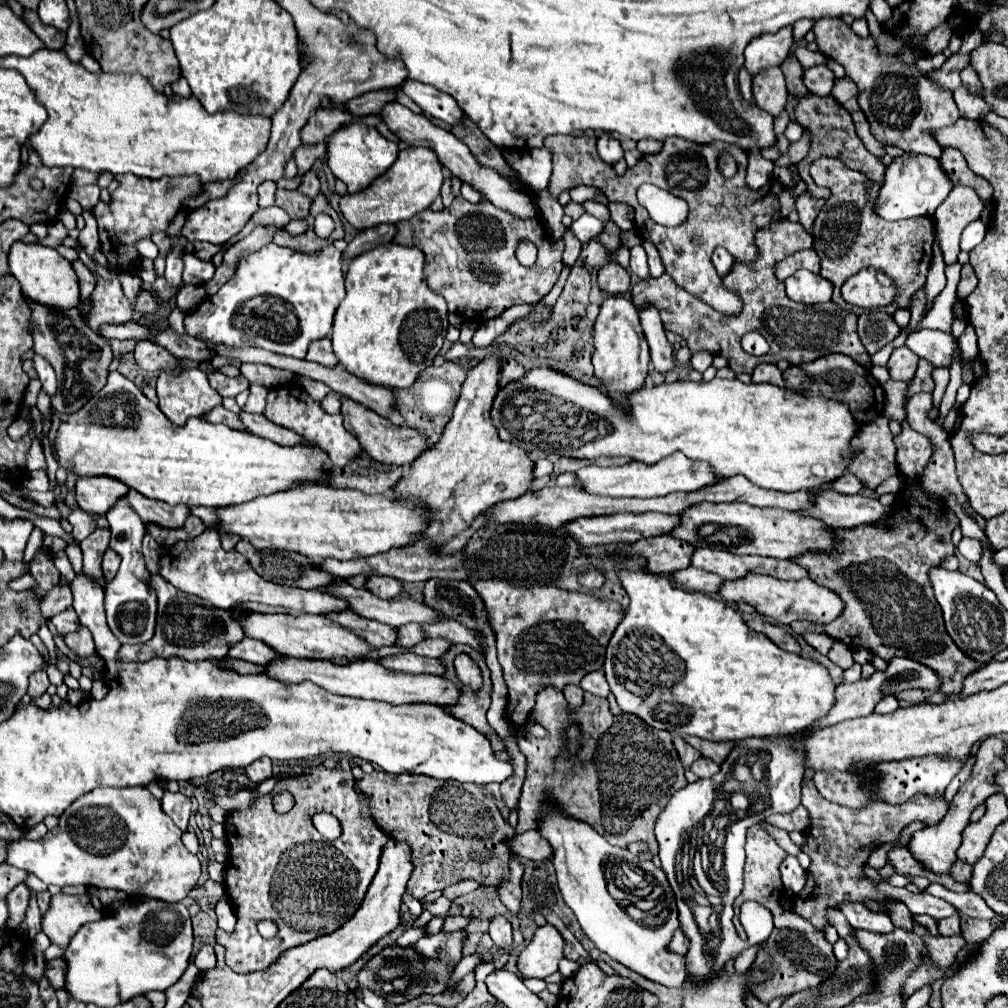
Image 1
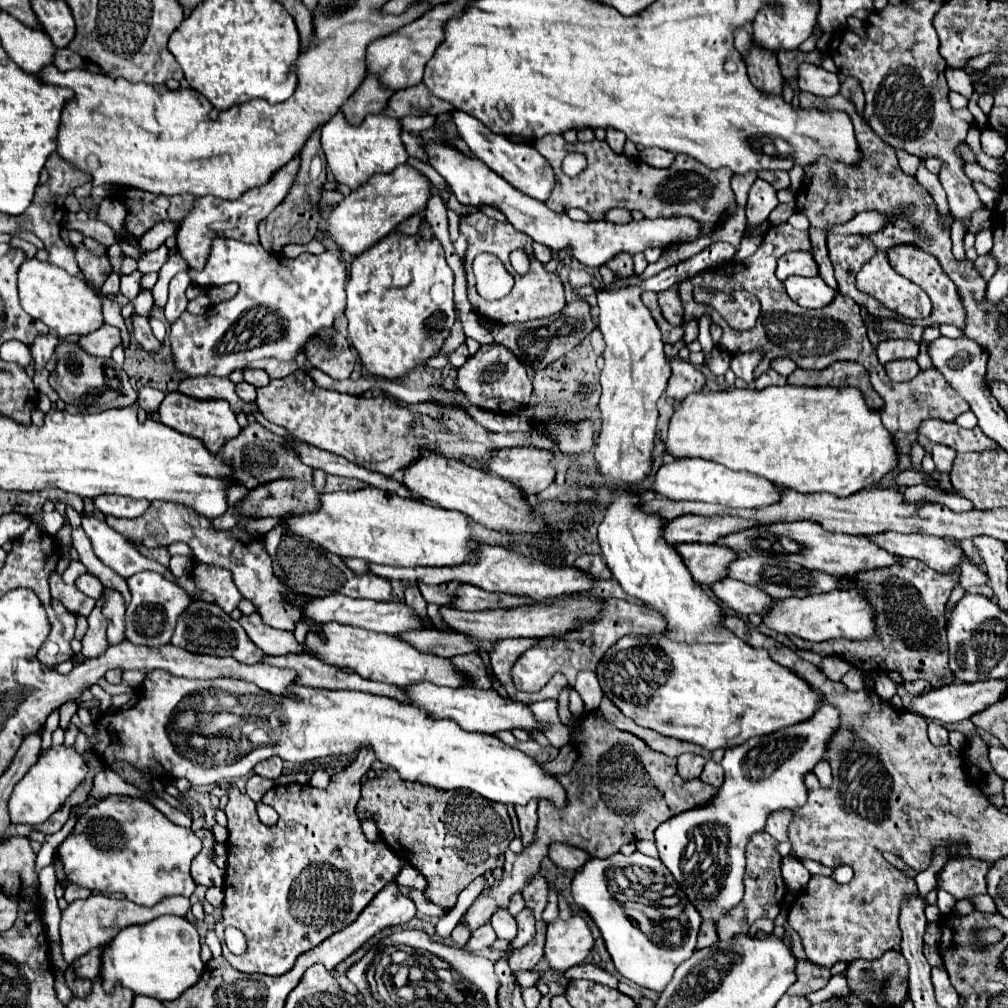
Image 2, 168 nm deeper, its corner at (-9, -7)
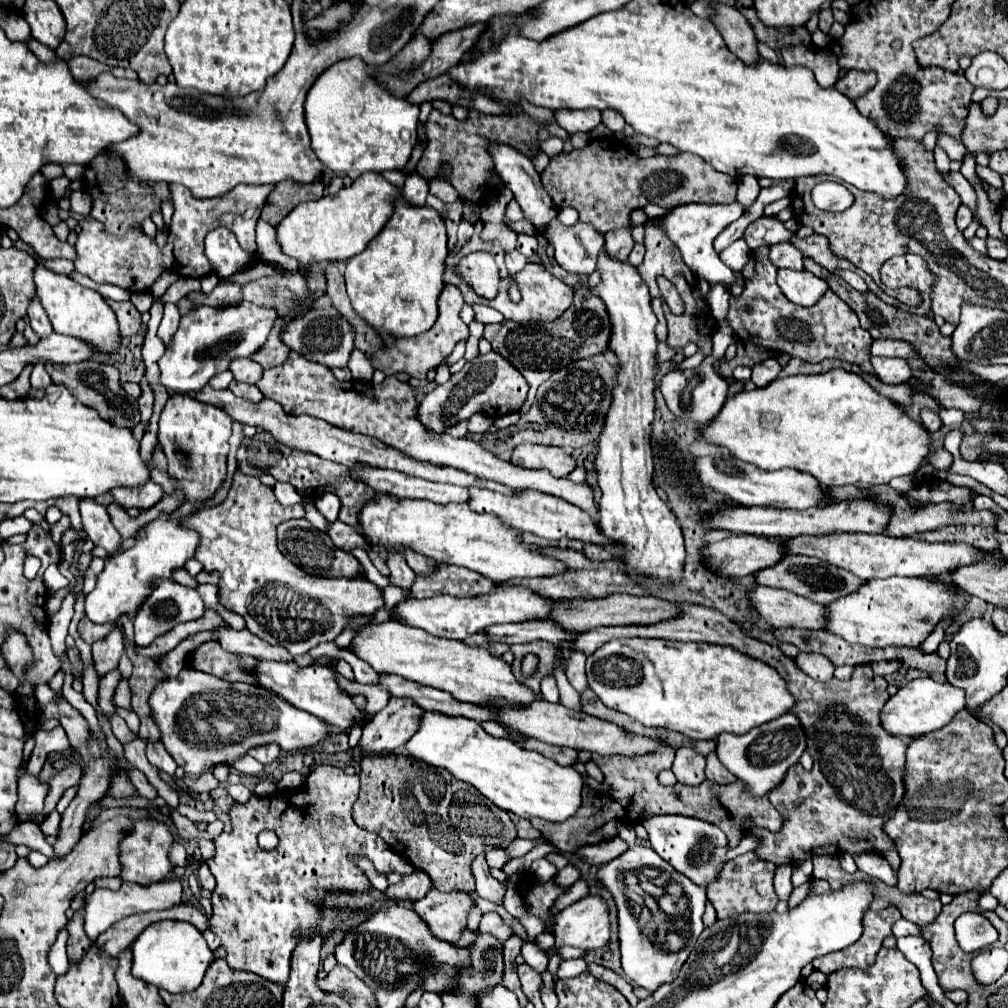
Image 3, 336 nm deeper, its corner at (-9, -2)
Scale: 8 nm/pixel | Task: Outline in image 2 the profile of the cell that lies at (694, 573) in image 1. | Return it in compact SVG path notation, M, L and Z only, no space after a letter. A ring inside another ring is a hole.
M731 577L717 581L713 585L713 593L741 617L747 617L751 613L757 613L763 617L773 605L771 595L767 595L765 591L759 591L759 587L751 587Z

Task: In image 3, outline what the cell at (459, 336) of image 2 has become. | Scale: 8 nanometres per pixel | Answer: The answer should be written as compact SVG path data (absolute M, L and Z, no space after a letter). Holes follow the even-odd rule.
M447 284L443 288L441 296L439 296L439 320L435 322L435 326L431 330L427 330L427 334L419 334L415 338L397 338L393 342L393 346L387 346L385 350L375 352L373 366L377 370L385 372L387 376L405 372L405 374L409 374L409 376L413 376L417 380L425 380L429 368L437 368L437 364L453 352L453 348L455 348L455 344L459 340L469 338L469 328L459 316L463 304L465 304L465 300L463 300L461 290L457 286L453 286L453 284Z

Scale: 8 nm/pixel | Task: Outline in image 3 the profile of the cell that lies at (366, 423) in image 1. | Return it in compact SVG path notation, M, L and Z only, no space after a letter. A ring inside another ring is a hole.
M469 486L469 508L475 512L489 512L497 516L503 524L519 530L519 532L531 532L535 536L547 538L547 540L579 540L579 542L591 542L591 544L603 544L603 534L599 534L599 526L595 526L597 520L593 520L585 510L571 506L563 498L555 498L551 494L539 492L539 490L515 490L513 494L501 494L477 486Z

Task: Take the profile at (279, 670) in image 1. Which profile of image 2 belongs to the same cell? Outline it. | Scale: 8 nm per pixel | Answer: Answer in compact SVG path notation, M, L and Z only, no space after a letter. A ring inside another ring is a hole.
M417 683L411 687L405 687L405 691L411 697L411 705L427 709L433 717L443 719L455 719L463 729L467 731L479 731L487 735L495 735L499 731L513 731L513 729L523 729L527 733L541 731L545 733L547 725L539 723L529 709L529 705L501 697L497 691L485 691L485 689L473 689L473 687L461 687L461 689L451 689L451 687L435 687L431 683Z

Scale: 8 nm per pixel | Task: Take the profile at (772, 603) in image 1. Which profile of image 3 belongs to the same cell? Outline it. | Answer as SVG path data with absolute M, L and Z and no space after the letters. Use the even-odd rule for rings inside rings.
M885 578L867 580L857 592L837 598L825 606L825 632L837 634L847 642L887 648L887 646L921 646L943 616L957 616L965 600L957 596L951 584L925 578Z

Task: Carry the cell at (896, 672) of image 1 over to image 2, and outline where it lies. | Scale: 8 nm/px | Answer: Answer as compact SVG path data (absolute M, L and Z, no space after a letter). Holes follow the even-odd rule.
M825 703L823 707L819 707L819 711L815 711L815 715L811 715L811 719L803 723L795 723L795 727L785 727L783 731L755 737L739 747L725 749L725 755L721 761L721 767L725 769L725 783L721 785L719 795L707 807L689 809L681 815L667 819L655 829L655 845L659 851L659 859L673 873L681 889L687 893L689 901L693 905L699 905L699 913L703 915L703 919L705 917L715 919L715 915L719 917L743 899L745 845L757 831L765 827L765 819L769 813L805 805L807 789L803 785L803 777L807 771L815 767L815 763L823 759L825 745L835 733L837 725L839 725L839 711Z

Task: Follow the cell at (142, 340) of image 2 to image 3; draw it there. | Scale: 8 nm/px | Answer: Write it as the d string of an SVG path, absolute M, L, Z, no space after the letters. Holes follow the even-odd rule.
M107 298L107 304L113 308L113 312L117 314L119 320L119 330L121 336L133 336L139 332L139 328L143 326L141 322L141 312L131 304L131 302L115 302Z

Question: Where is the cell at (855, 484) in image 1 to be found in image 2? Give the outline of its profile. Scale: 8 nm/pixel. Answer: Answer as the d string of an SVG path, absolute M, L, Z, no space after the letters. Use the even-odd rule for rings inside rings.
M901 471L901 473L895 477L895 481L897 481L899 485L905 485L905 487L917 485L917 483L925 483L923 475L921 475L921 473L915 473L915 471Z

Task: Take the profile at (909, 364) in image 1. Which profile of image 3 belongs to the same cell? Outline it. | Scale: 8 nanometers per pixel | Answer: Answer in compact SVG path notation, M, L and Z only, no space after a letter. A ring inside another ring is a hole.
M873 356L871 364L873 364L879 380L885 384L903 384L911 378L911 368L909 368L907 360L903 360L903 358Z

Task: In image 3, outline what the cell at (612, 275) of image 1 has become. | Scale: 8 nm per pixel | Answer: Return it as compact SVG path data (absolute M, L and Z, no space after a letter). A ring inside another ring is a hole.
M623 228L623 230L611 230L605 234L605 250L609 254L609 258L619 260L619 262L627 262L629 252L633 250L633 238L631 238L631 230Z

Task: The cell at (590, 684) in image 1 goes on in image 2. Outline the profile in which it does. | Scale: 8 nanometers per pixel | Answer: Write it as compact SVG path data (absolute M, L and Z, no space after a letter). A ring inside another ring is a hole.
M581 671L577 675L577 681L575 681L573 689L579 693L579 697L583 699L585 707L589 711L599 707L599 701L603 699L603 691L601 691L601 685L599 685L599 681L597 681L593 671Z

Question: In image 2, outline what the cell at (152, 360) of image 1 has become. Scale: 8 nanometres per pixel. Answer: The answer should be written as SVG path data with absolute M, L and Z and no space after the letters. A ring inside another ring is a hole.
M195 377L195 379L187 379L179 383L179 391L193 397L193 399L201 399L201 401L215 401L215 399L223 399L227 403L231 403L231 409L235 413L245 413L245 415L253 415L259 413L259 407L255 401L251 403L243 403L237 393L235 393L235 385L227 379L227 377Z

